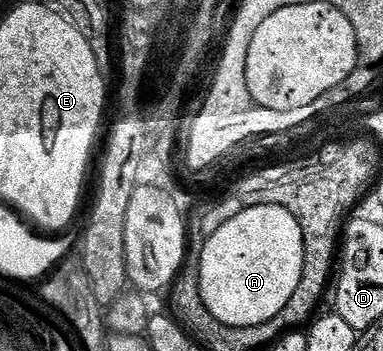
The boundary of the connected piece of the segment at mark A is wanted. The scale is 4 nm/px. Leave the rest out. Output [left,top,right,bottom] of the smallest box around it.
[198,205,303,329]

